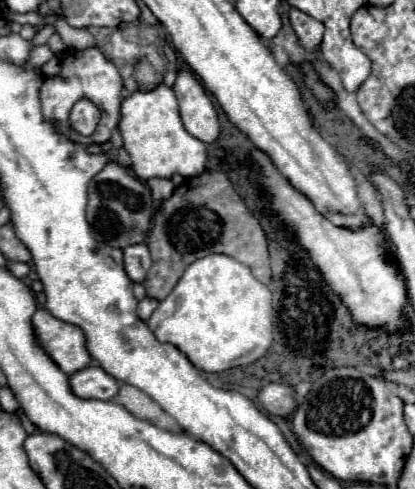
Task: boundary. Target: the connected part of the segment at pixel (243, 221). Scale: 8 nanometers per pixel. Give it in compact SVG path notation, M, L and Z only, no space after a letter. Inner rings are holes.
M204 172L196 178L188 178L166 202L162 202L154 214L148 248L154 264L144 280L144 288L148 296L156 300L168 296L188 264L214 252L246 264L262 284L270 282L270 258L264 230L222 172Z

